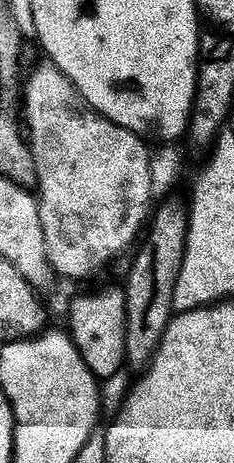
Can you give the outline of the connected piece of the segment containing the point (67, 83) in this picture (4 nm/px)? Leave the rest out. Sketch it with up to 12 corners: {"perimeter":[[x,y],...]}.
{"perimeter":[[49,62],[24,124],[48,262],[82,280],[139,239],[151,149]]}

